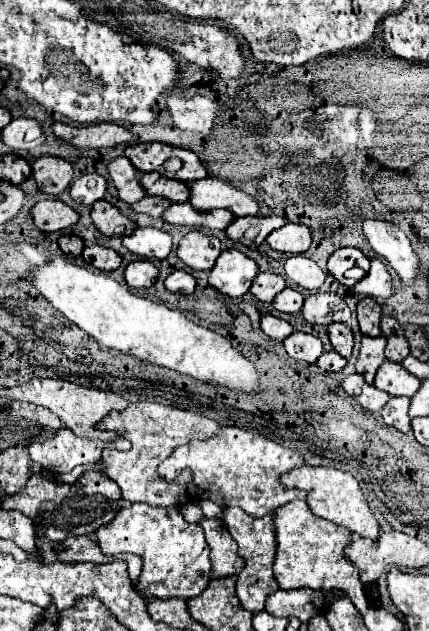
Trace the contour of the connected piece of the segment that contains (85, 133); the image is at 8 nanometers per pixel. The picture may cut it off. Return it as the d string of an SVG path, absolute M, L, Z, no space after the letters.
M55 123L53 131L63 141L71 143L79 149L95 149L95 147L115 147L119 143L131 143L133 133L115 123L97 123L97 125L77 125L71 127L67 123Z

